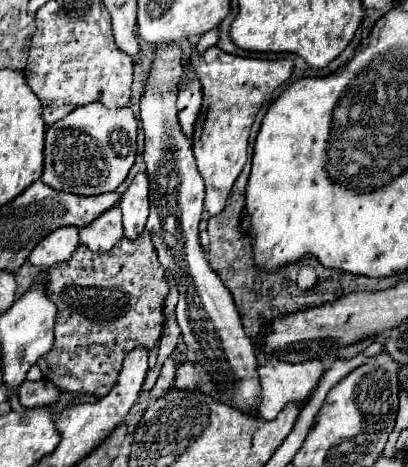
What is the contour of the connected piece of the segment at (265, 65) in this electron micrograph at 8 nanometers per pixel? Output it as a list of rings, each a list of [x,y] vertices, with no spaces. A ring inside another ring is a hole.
[[[213,46],[199,56],[197,72],[203,86],[203,106],[195,122],[193,152],[199,174],[205,180],[205,210],[209,216],[217,216],[225,208],[231,186],[247,162],[247,142],[253,120],[263,102],[271,100],[273,90],[291,76],[293,60],[243,58],[225,54]]]

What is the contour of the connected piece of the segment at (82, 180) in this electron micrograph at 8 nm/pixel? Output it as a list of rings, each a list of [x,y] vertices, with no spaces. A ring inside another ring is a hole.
[[[99,102],[79,106],[47,128],[41,180],[55,190],[81,196],[113,192],[135,162],[135,138],[137,120],[131,108],[109,110]]]

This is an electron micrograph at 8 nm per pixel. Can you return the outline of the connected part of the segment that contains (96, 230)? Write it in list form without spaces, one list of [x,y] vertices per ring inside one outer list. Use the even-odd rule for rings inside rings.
[[[113,206],[105,210],[93,224],[87,224],[79,230],[81,244],[89,246],[93,252],[107,252],[113,248],[119,238],[123,236],[123,224],[121,224],[121,208]]]

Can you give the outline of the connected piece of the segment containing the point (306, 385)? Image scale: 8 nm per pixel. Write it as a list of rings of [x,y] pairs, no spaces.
[[[269,360],[267,364],[259,366],[259,378],[261,378],[261,404],[259,404],[259,416],[265,420],[275,420],[277,414],[289,406],[289,404],[301,404],[319,384],[323,378],[325,368],[321,360],[307,360],[303,364],[289,364],[281,360]]]

